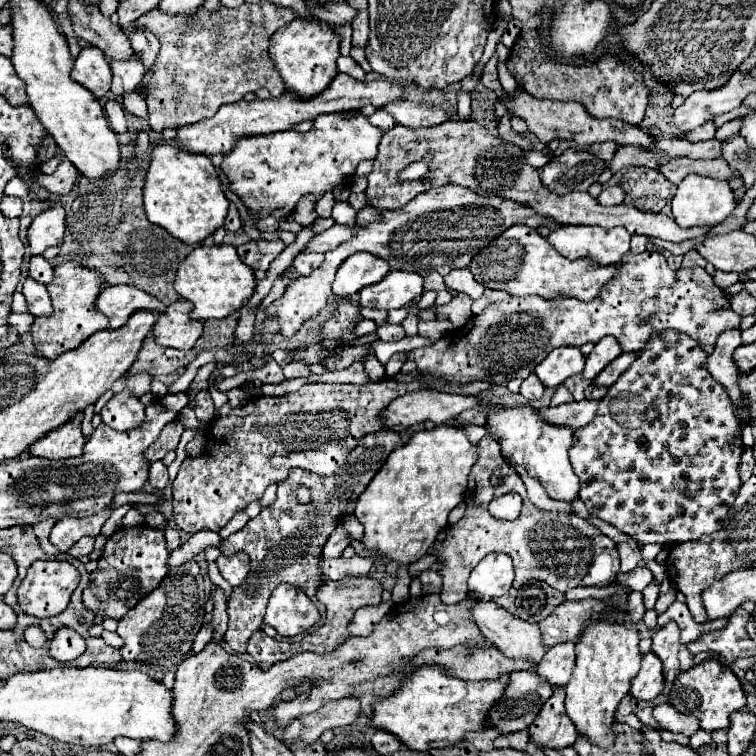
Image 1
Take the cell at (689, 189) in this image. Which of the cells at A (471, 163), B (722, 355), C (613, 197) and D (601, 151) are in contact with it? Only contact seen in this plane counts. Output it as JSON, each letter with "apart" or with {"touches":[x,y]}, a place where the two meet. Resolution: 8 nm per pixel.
{"A":{"touches":[689,227]},"B":"apart","C":"apart","D":"apart"}

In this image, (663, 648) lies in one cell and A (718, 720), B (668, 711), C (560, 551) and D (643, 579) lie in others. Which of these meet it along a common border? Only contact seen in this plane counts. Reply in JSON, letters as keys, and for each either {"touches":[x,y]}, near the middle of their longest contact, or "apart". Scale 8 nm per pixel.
{"A":{"touches":[674,680]},"B":"apart","C":"apart","D":"apart"}

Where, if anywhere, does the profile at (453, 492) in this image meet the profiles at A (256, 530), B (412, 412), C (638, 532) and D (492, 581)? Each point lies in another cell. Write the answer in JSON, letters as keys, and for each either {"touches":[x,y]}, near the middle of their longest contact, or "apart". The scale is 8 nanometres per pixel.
{"A":{"touches":[373,477]},"B":{"touches":[444,423]},"C":"apart","D":"apart"}

